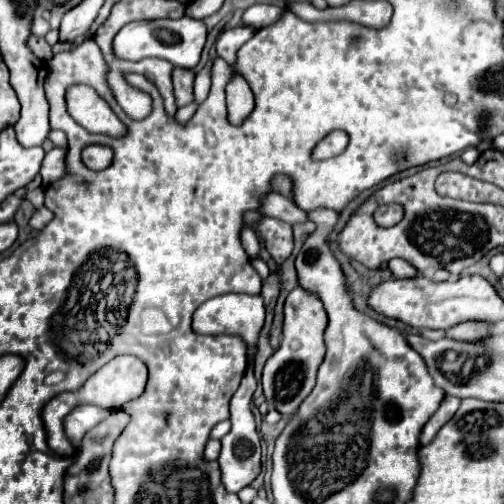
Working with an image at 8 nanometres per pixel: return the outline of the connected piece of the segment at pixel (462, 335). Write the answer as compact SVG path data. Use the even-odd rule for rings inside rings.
M460 323L452 329L448 329L446 335L454 337L454 339L480 339L480 337L488 335L488 325L486 323Z

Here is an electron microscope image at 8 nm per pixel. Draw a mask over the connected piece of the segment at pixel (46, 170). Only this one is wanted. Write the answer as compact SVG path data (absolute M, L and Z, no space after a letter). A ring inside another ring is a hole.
M58 147L46 153L44 163L42 163L42 185L44 187L64 177L64 157L66 157L66 151Z

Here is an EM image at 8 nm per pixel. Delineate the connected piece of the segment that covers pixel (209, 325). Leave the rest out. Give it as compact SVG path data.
M220 295L210 301L206 301L196 313L194 313L194 331L196 333L226 333L226 335L236 335L246 343L246 353L248 357L258 351L258 339L260 331L264 327L264 299L262 295L240 295L240 297L230 297L230 295Z

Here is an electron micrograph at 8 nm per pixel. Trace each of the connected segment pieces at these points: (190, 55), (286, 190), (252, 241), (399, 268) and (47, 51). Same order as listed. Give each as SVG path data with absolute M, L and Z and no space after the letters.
M188 15L180 19L142 19L142 21L132 21L124 25L114 41L112 41L112 51L118 59L126 61L140 61L146 57L160 57L170 61L176 67L184 69L194 69L196 63L200 61L200 53L206 43L206 25L202 21L196 21Z
M278 175L278 177L274 179L274 191L278 191L278 193L282 193L284 197L292 199L292 181L290 181L288 177L284 177L284 175Z
M244 229L244 231L242 231L242 245L244 245L246 253L248 253L252 259L260 257L260 241L258 241L258 237L256 237L256 233L254 233L252 229Z
M392 259L388 263L388 267L390 267L390 271L392 271L394 277L416 277L416 273L418 273L410 263L406 263L402 259Z
M30 37L30 41L28 41L28 45L32 47L30 51L38 57L38 59L42 59L42 61L48 61L50 57L52 57L52 49L50 49L50 45L46 43L46 39L44 37Z

